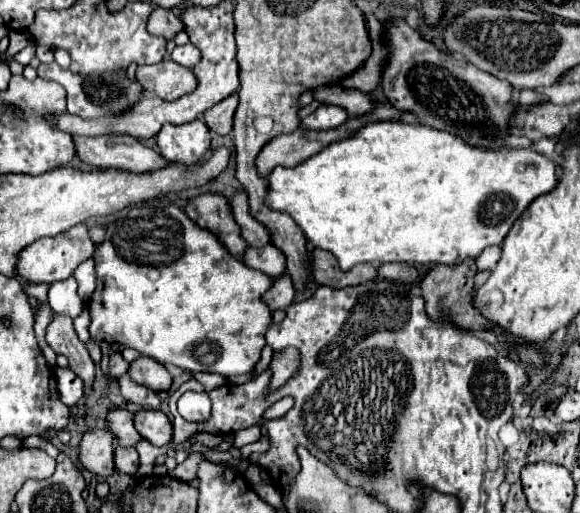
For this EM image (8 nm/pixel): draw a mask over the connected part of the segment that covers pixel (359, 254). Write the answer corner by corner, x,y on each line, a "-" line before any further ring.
370,122
362,126
358,132
352,132
350,136
332,142
326,146
322,152
306,158
302,164
294,168
284,168
278,166
270,172
268,176
268,194
264,202
268,204
270,210
276,212
286,212
288,216
294,218
294,222
300,226
304,238
322,250
328,250
336,256
340,270
350,270
352,266
360,262
408,262
408,264
458,264
466,256
476,258
486,246
492,244
502,244
504,236
516,222
516,218
526,210
526,206
538,198
540,194
546,194
554,190
554,184
558,182
556,178
556,166
552,160
544,158
542,154
530,150
530,148
502,148
498,152
492,150
482,150
482,148
472,148
464,144
460,138
450,136
448,132
438,132
428,126
418,126
418,124
404,124
404,122

